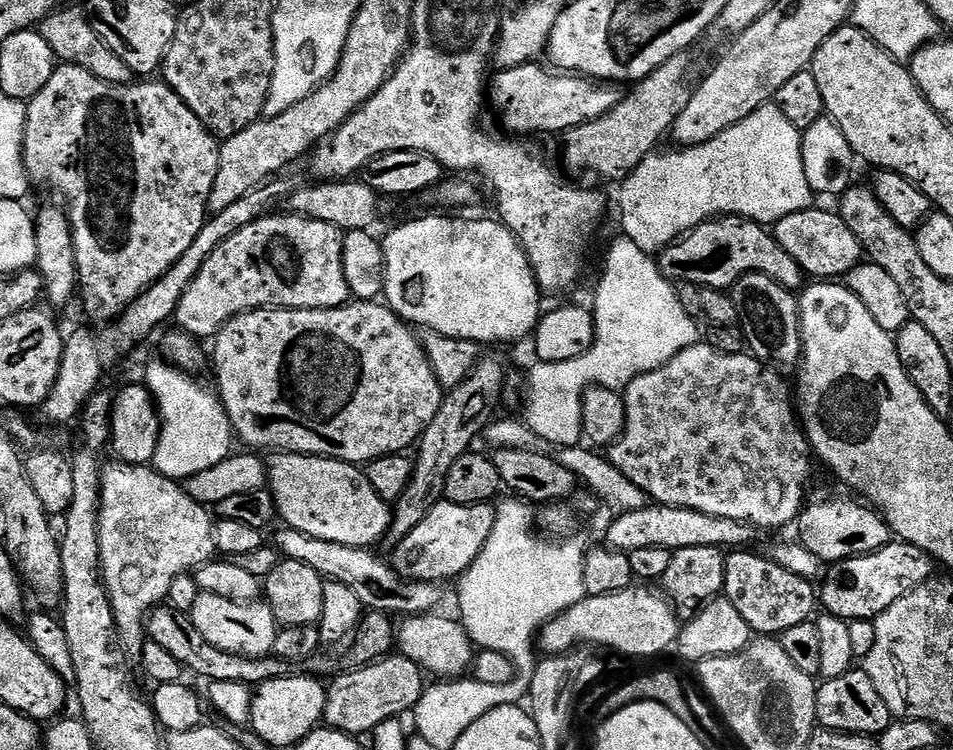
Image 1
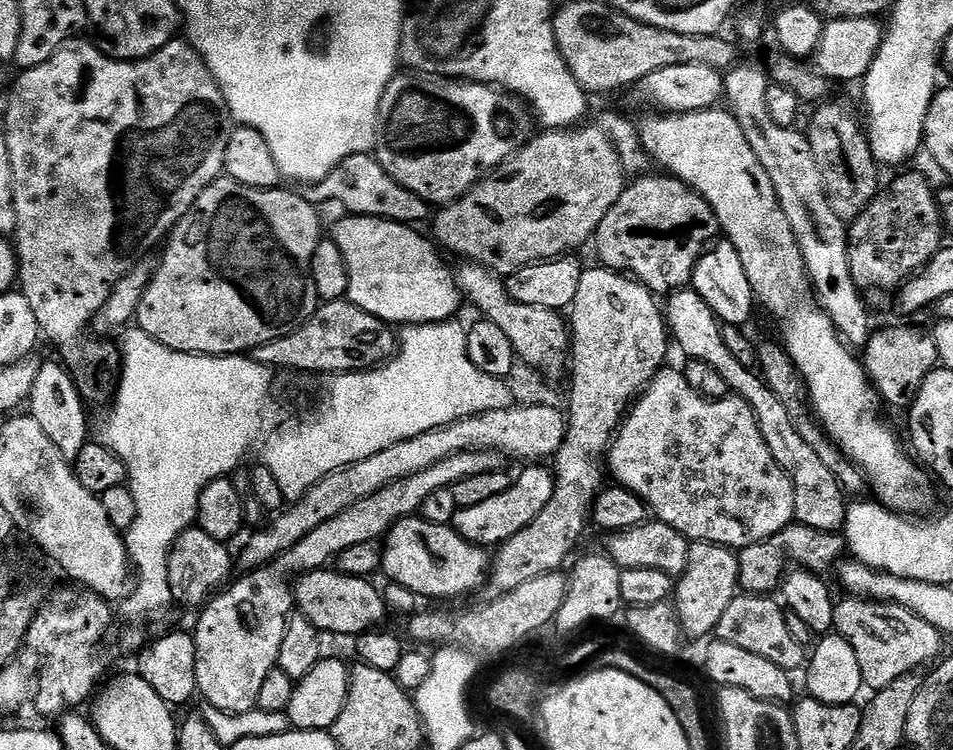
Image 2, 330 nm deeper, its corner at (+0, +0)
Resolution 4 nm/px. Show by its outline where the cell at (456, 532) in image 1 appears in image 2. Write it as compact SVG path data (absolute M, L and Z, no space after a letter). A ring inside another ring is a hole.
M528 466L521 476L517 475L513 479L512 485L506 491L498 494L498 498L490 498L479 506L457 508L451 527L455 528L456 533L462 538L481 546L502 545L510 538L514 538L518 530L526 530L526 526L530 526L530 522L534 522L534 518L542 514L546 502L550 502L554 494L553 473L549 469L547 472L546 469L540 467L544 466Z

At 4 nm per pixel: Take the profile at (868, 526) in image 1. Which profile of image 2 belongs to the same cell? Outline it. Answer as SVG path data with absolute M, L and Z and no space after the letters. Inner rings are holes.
M681 290L671 293L666 300L666 323L671 339L680 343L688 360L701 360L708 366L714 366L722 378L726 378L729 389L754 410L758 418L758 426L762 436L766 438L766 446L786 470L790 482L794 486L794 514L795 523L802 526L811 526L813 530L826 530L827 532L840 532L844 527L844 519L848 513L849 501L846 499L844 487L830 474L830 466L822 462L820 455L798 434L794 422L790 418L790 410L778 402L778 394L766 386L764 377L759 371L742 366L734 354L722 342L722 324L716 315L706 306L706 302L695 290ZM668 300L668 304L667 304ZM845 499L845 500L844 500Z

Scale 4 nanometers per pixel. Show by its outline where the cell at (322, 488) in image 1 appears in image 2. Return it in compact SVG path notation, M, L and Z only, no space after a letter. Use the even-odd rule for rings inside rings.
M419 515L408 516L388 531L386 547L383 549L383 575L388 575L400 588L413 592L416 596L433 596L436 600L448 600L451 596L464 596L485 583L490 567L490 556L481 545L472 544L456 533L456 529L447 524L426 522Z

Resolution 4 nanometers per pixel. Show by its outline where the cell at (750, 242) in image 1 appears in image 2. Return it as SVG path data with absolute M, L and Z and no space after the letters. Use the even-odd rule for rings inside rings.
M667 174L646 175L633 179L625 187L624 193L618 198L610 214L602 218L594 237L596 256L600 259L597 261L603 267L635 276L654 293L671 294L691 285L692 271L699 262L700 255L721 235L720 223L706 198L702 198L688 184Z

